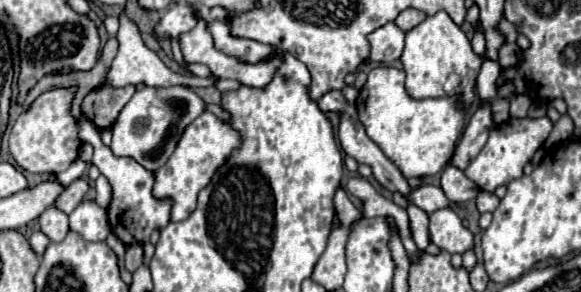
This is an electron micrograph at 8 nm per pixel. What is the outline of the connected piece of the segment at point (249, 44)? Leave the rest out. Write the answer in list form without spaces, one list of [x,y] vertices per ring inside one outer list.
[[[210,21],[208,23],[208,31],[214,37],[214,47],[234,59],[238,59],[240,63],[262,63],[262,61],[270,61],[274,47],[252,41],[252,39],[244,39],[244,37],[236,37],[230,31],[230,25],[226,21]]]

